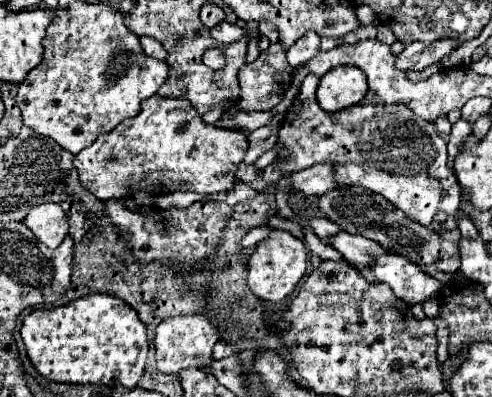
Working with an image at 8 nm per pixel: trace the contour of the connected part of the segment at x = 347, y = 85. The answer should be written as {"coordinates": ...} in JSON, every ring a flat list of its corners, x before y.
{"coordinates":[[336,66,318,84,318,102,326,112,358,104,368,92,366,76,356,66]]}

